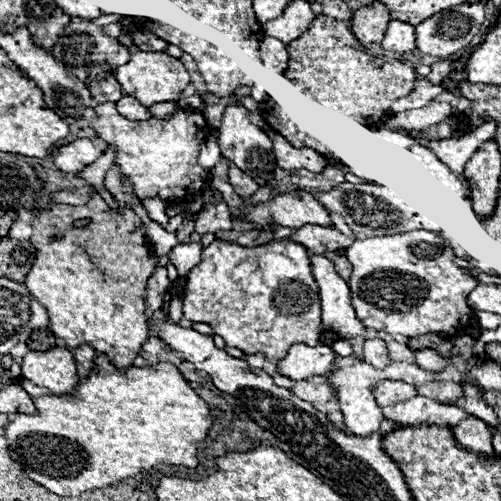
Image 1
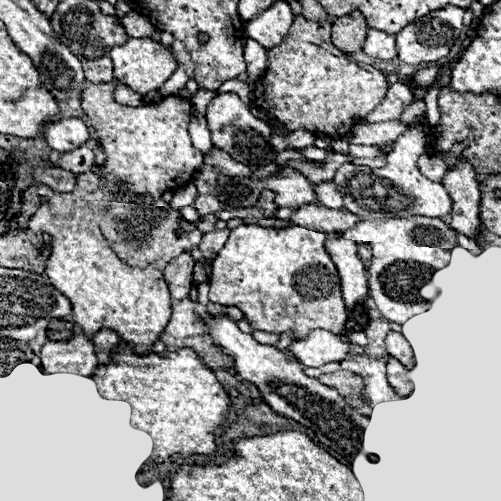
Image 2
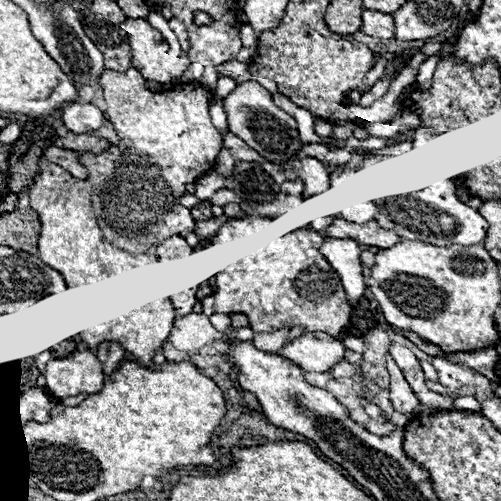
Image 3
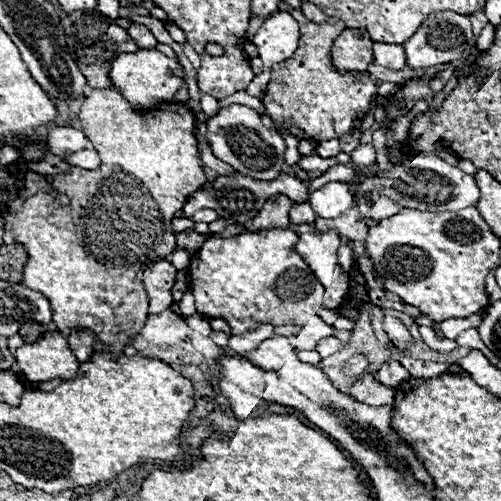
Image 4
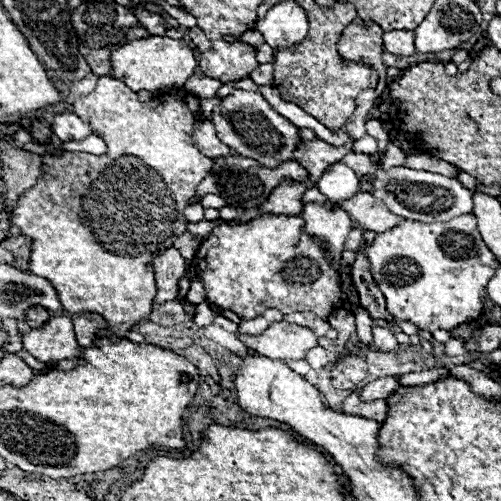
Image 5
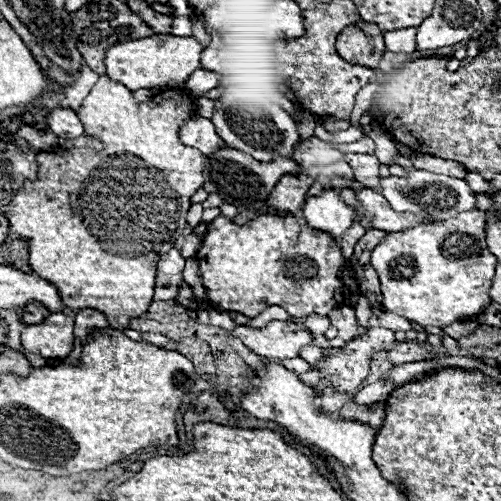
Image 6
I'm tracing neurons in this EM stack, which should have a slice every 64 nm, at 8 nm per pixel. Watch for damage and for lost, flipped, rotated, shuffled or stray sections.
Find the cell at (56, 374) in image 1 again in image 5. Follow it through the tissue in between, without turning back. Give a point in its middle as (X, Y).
(55, 342)

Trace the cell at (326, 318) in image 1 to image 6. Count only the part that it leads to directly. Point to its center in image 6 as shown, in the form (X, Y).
(327, 213)

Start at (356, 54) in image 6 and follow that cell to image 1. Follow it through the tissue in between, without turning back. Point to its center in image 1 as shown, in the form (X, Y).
(369, 25)

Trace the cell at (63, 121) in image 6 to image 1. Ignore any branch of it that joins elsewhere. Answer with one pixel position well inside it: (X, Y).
(72, 158)

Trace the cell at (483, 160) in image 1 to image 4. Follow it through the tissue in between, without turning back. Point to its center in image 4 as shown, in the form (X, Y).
(497, 205)

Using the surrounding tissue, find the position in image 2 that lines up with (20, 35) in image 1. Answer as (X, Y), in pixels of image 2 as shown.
(19, 10)

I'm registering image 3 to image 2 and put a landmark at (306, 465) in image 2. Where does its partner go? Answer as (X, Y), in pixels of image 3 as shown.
(309, 479)

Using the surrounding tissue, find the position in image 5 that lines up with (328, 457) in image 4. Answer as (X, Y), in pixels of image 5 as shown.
(320, 469)

